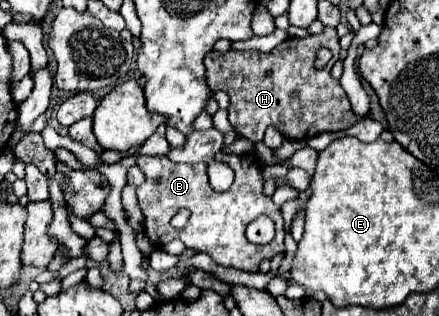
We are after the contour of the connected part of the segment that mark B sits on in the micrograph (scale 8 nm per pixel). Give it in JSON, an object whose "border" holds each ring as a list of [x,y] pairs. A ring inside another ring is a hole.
{"border":[[[218,151],[214,159],[230,165],[236,175],[232,187],[224,193],[218,193],[210,187],[206,175],[206,163],[198,163],[198,165],[174,163],[168,157],[148,157],[148,155],[140,155],[136,159],[136,165],[146,175],[146,181],[136,189],[138,203],[146,221],[144,233],[150,237],[154,247],[162,247],[172,239],[180,239],[186,247],[208,253],[214,259],[214,263],[222,267],[234,267],[234,269],[254,273],[258,271],[260,261],[272,259],[276,253],[284,251],[282,207],[278,207],[270,197],[264,195],[260,161],[254,155],[234,155],[234,153]],[[184,207],[192,211],[190,221],[184,229],[174,229],[170,225],[170,219]],[[258,215],[268,215],[274,223],[278,223],[276,237],[268,245],[254,245],[244,235],[246,225],[254,221]]]}

